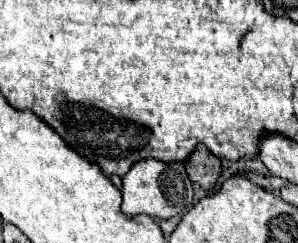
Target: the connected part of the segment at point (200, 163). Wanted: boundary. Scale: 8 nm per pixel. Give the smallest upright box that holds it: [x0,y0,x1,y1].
[186,144,222,190]

